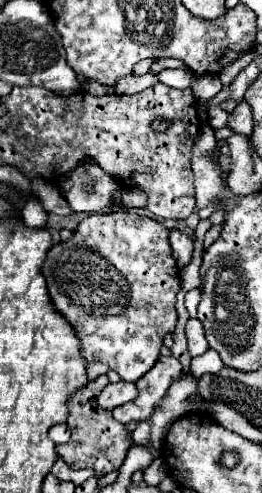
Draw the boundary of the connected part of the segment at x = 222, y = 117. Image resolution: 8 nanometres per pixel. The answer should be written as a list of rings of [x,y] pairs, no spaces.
[[[211,106],[211,110],[209,110],[209,126],[213,128],[213,130],[219,130],[219,128],[223,128],[227,124],[227,112],[225,110],[221,110],[219,106]]]

